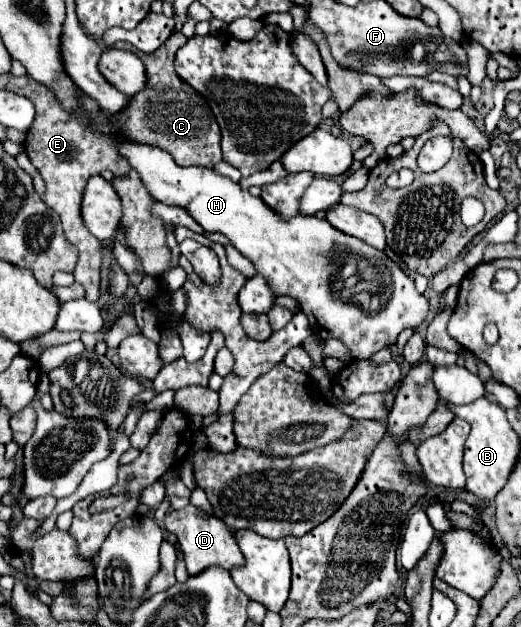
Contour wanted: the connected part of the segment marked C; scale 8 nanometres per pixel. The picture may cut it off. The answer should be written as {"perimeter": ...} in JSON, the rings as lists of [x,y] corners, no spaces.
{"perimeter":[[[173,30],[173,34],[159,50],[155,50],[153,54],[143,54],[147,86],[141,92],[137,92],[121,112],[109,114],[109,116],[117,120],[115,122],[119,124],[117,130],[121,130],[117,134],[121,134],[123,140],[129,140],[133,144],[157,146],[169,152],[179,166],[213,168],[217,162],[223,160],[219,124],[207,100],[189,84],[185,84],[175,74],[175,68],[173,68],[175,52],[185,42],[187,42],[187,36],[183,36],[179,30]]]}

